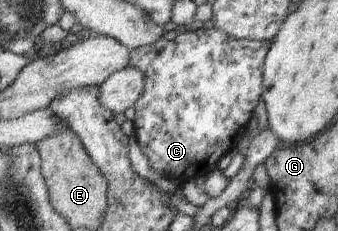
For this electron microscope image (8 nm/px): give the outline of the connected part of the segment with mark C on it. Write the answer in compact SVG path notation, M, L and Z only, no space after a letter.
M207 28L207 30L197 30L196 32L185 32L179 34L175 40L157 40L154 44L143 46L140 48L129 49L129 62L127 67L137 68L139 72L143 72L145 78L143 93L141 97L135 102L135 133L139 149L143 152L143 156L147 158L147 162L155 172L177 180L178 183L185 184L189 180L196 180L202 176L206 176L217 168L219 160L230 151L238 148L239 142L243 139L247 132L247 126L250 120L254 117L254 111L262 99L262 78L264 70L264 61L271 48L272 41L255 41L255 40L235 40L231 36L227 36L225 32L219 32L217 28Z

